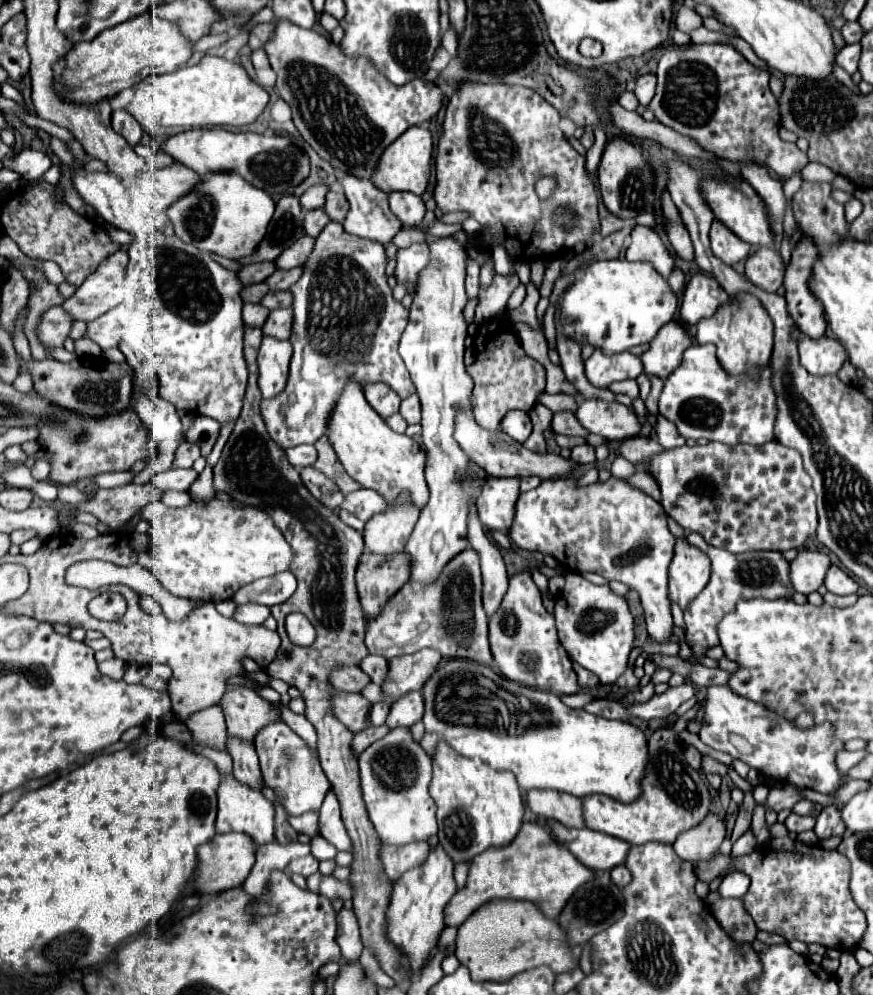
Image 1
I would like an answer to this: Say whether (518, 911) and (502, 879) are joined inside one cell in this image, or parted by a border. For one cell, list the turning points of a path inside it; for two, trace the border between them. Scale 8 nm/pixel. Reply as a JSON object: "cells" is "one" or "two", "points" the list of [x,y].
{"cells":"two","points":[[463,923],[463,921],[466,921],[466,918],[470,917],[472,912],[495,899],[514,899],[531,902],[546,918],[555,919]]}

